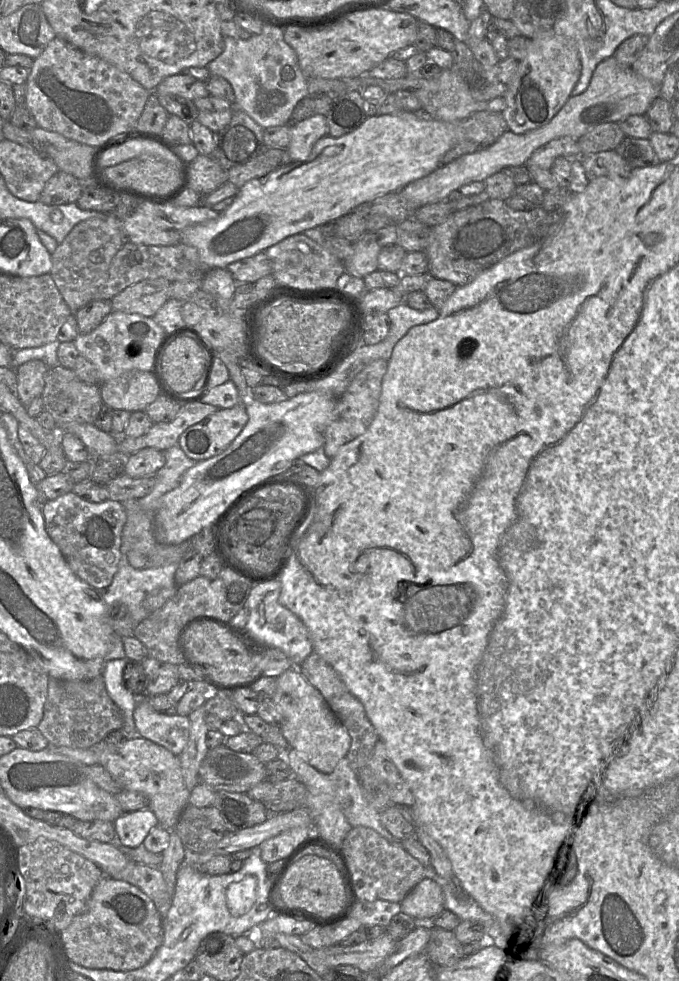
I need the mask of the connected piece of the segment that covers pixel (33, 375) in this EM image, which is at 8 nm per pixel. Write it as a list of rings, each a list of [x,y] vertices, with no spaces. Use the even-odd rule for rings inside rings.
[[[30,360],[15,369],[16,395],[23,406],[27,407],[33,399],[41,397],[48,370],[41,360]]]

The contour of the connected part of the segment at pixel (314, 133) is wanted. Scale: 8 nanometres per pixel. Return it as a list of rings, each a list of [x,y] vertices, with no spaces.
[[[314,114],[291,125],[291,139],[287,147],[289,162],[305,160],[314,146],[328,134],[327,118],[323,114]]]

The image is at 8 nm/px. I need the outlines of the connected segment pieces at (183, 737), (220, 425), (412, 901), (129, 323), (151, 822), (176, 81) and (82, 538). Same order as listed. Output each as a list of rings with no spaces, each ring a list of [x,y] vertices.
[[[145,696],[138,699],[133,713],[137,731],[143,738],[179,756],[189,739],[190,719],[188,716],[157,712],[144,699]]]
[[[244,405],[218,409],[201,422],[187,428],[178,445],[185,455],[197,462],[222,453],[239,435],[248,422]]]
[[[431,878],[421,880],[401,902],[401,911],[418,922],[428,922],[444,908],[444,892]]]
[[[112,310],[94,330],[79,333],[73,342],[80,356],[95,365],[104,383],[129,371],[151,372],[156,349],[164,335],[152,317]]]
[[[149,808],[123,813],[113,823],[115,843],[123,849],[134,849],[142,845],[148,833],[159,825],[156,815]]]
[[[178,73],[164,78],[154,91],[153,95],[176,95],[189,100],[207,97],[209,95],[206,82],[197,80],[191,75]]]
[[[69,492],[42,504],[45,529],[73,572],[94,589],[104,592],[112,583],[122,559],[121,537],[127,514],[119,501],[86,501]]]

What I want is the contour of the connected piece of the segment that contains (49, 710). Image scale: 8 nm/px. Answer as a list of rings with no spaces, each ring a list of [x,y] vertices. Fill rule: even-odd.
[[[102,675],[76,681],[49,679],[44,715],[37,728],[50,745],[88,749],[122,726],[122,712],[108,695]]]

